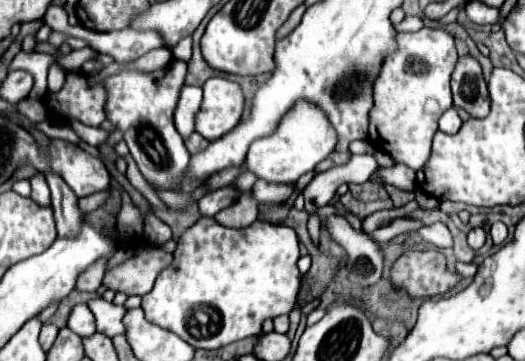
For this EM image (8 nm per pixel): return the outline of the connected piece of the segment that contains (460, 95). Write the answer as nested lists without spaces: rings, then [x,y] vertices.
[[[466,54],[460,56],[452,72],[454,106],[464,108],[472,118],[484,118],[490,112],[488,88],[482,78],[480,62]]]

